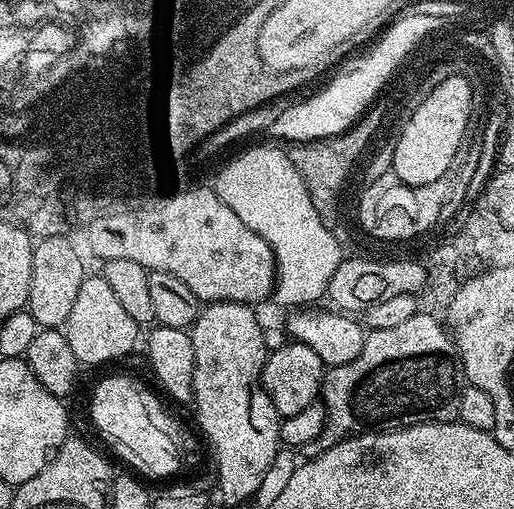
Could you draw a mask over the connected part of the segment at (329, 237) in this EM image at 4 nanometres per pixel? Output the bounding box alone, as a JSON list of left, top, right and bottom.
[213,145,345,309]

